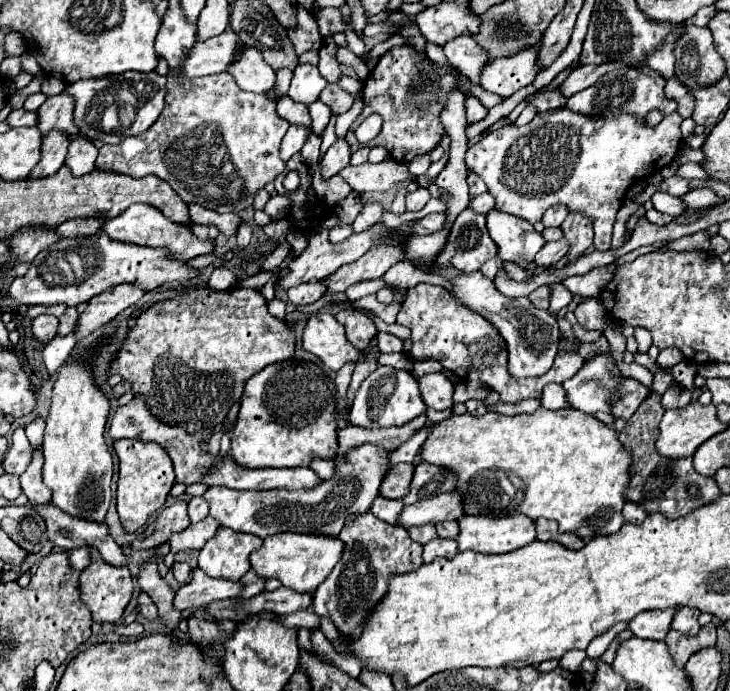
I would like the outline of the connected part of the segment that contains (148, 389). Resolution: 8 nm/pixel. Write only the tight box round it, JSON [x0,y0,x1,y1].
[110,289,296,431]

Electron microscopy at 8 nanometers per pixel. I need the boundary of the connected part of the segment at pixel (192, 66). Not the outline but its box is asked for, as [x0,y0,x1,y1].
[182,29,246,77]

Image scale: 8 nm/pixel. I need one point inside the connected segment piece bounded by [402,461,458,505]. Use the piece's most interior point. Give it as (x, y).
(429, 480)

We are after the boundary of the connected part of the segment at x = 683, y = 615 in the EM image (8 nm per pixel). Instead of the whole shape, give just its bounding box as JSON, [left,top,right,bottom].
[672,607,700,635]

